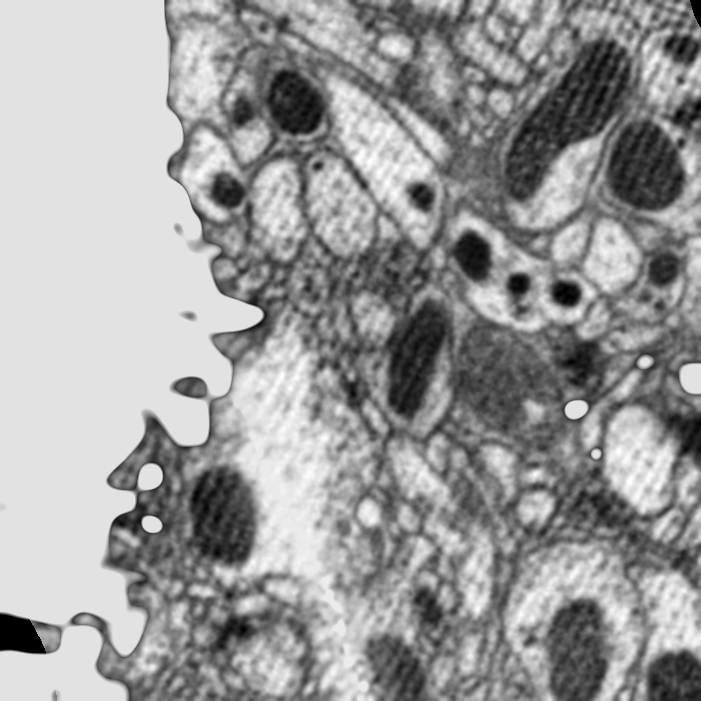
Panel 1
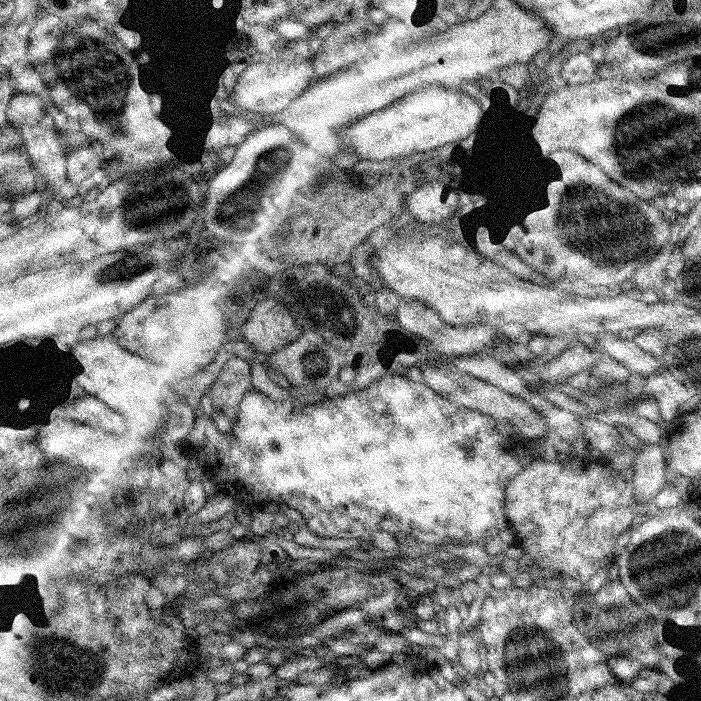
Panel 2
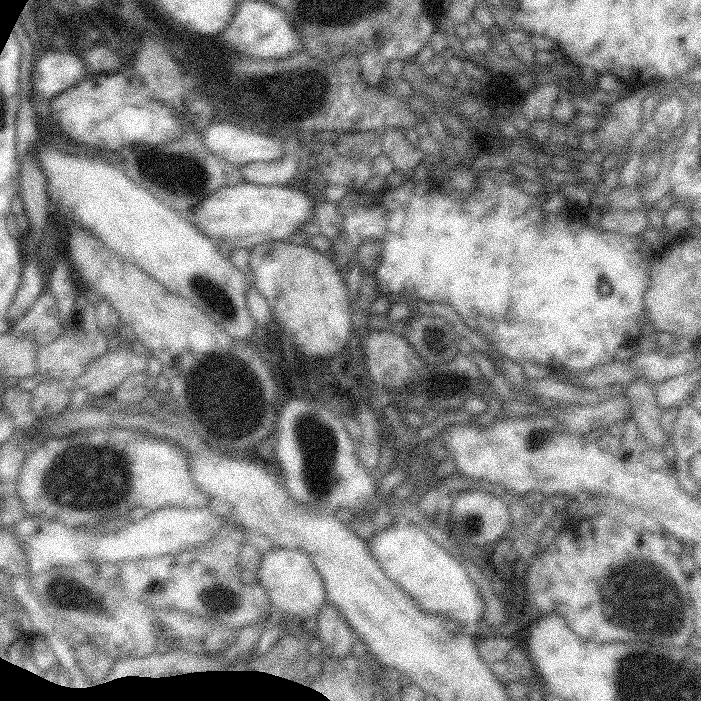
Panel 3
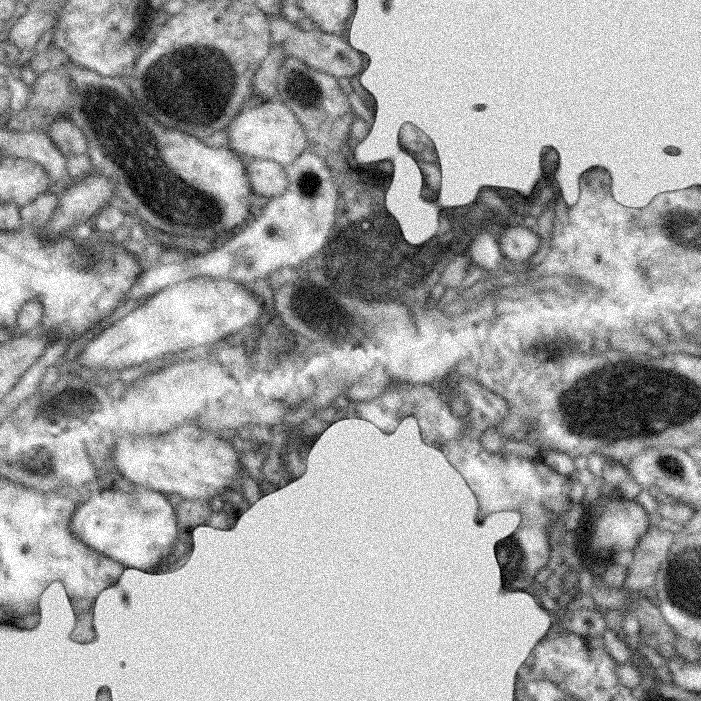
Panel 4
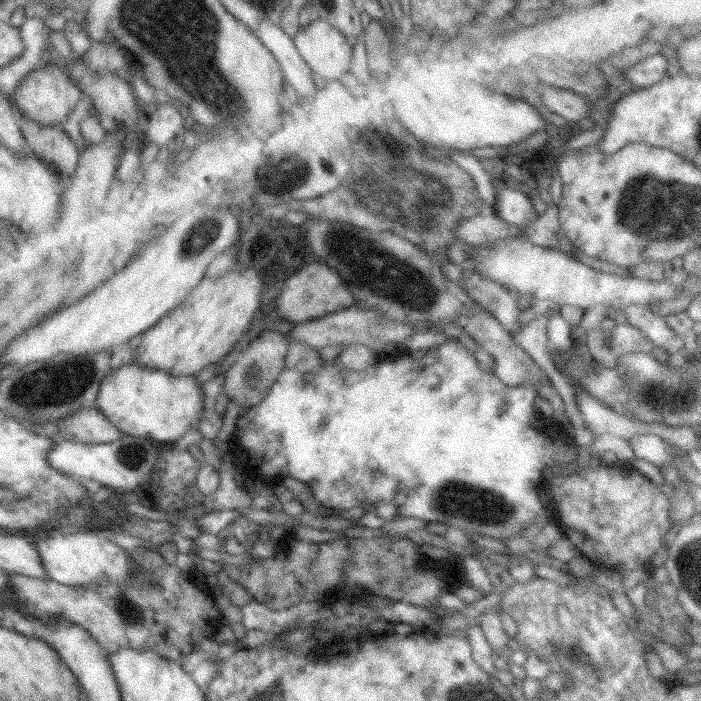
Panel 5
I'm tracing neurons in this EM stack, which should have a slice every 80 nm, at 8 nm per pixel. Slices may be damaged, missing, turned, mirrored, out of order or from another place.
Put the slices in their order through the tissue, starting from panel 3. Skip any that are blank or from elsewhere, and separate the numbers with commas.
3, 2, 5, 1, 4

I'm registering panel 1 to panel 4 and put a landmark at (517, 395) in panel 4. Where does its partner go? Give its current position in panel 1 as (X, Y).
(386, 577)

